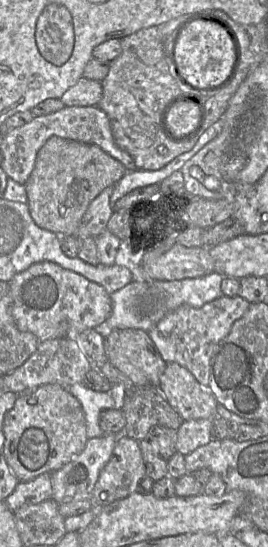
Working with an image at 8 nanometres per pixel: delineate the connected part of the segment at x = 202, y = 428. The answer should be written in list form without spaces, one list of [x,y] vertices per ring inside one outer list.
[[[212,419],[187,420],[176,430],[176,451],[184,456],[204,446],[212,439]]]

